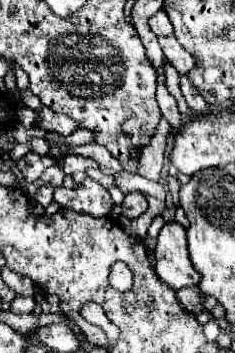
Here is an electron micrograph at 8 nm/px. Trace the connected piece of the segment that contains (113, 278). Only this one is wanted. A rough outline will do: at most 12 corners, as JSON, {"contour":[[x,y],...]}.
{"contour":[[117,262],[111,268],[109,282],[115,290],[131,288],[131,272]]}

